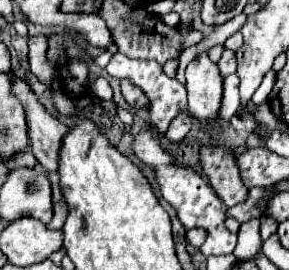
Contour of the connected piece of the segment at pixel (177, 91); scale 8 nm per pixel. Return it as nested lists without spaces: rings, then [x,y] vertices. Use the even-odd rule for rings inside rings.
[[[116,53],[110,59],[106,71],[108,71],[108,75],[114,75],[114,77],[128,77],[134,85],[138,85],[148,95],[148,99],[150,99],[150,119],[156,125],[158,133],[168,129],[168,123],[174,119],[174,115],[178,115],[178,111],[186,109],[186,89],[184,89],[184,85],[178,83],[176,79],[168,77],[162,71],[162,65],[156,63],[156,61],[134,61],[134,59],[128,59],[122,53]]]

